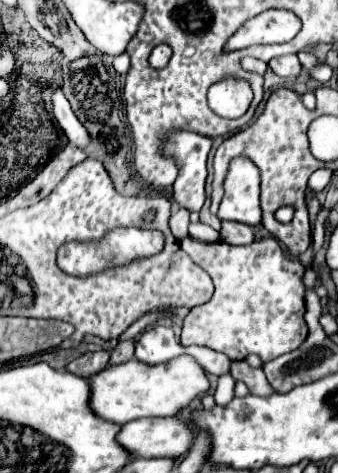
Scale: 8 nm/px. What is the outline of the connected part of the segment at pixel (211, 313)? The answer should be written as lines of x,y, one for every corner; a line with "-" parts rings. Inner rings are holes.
190,237
180,241
190,259
200,265
214,281
214,295
208,303
194,307
182,327
182,345
202,345
226,353
232,361
246,359
250,353
272,361
284,353
296,351
306,335
304,321
304,265
292,259
270,237
256,239
250,245
234,247
224,241
204,243

